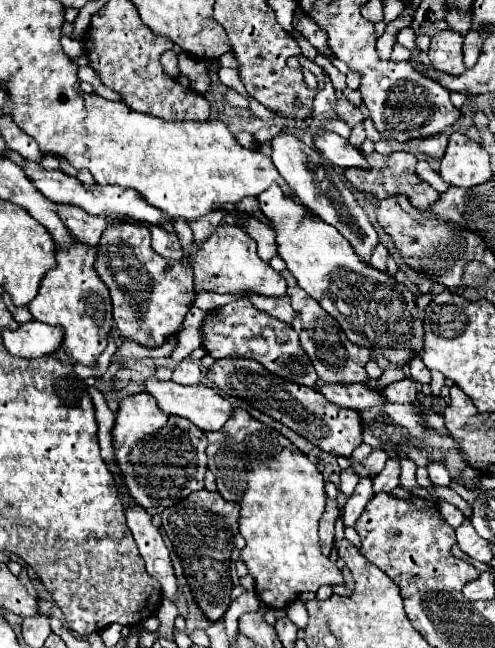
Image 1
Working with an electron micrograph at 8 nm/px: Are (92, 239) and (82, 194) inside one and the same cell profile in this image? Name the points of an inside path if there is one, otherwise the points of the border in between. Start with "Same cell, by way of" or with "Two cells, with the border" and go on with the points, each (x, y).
Two cells, with the border (57, 205), (77, 206), (94, 216), (110, 214), (110, 216), (115, 218)

